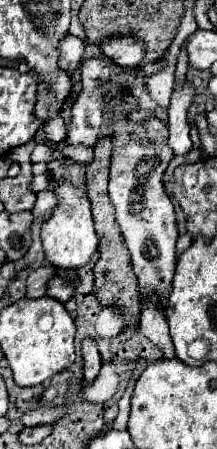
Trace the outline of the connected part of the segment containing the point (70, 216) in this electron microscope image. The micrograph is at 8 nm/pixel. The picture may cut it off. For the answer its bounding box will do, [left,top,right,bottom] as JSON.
[41,161,97,269]

